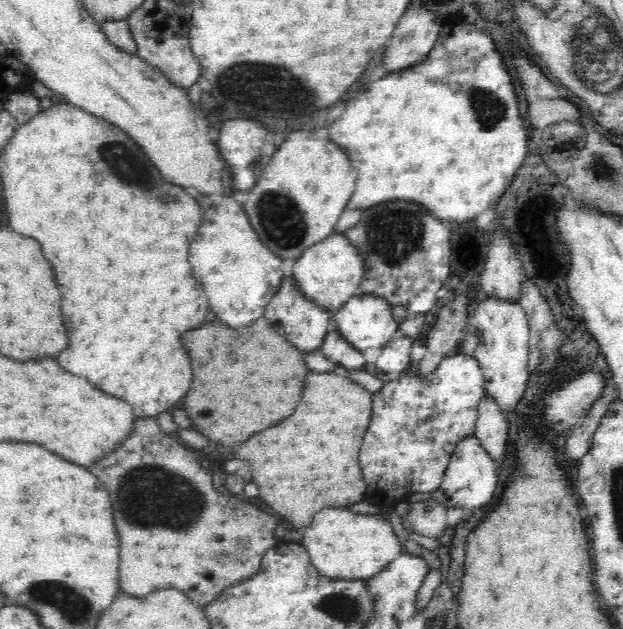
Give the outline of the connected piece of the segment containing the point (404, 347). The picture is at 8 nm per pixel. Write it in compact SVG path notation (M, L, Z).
M404 337L400 340L392 339L381 348L375 365L380 372L391 375L404 374L410 364L410 348L413 339Z

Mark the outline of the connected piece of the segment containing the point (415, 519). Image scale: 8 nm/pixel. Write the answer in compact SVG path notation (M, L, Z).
M433 498L410 504L410 510L402 523L424 536L439 537L448 528L448 509Z

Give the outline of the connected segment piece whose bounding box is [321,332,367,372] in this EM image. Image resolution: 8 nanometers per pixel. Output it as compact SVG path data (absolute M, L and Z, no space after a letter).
M330 332L322 342L321 351L331 363L345 372L362 372L366 368L366 360L361 352L352 348L337 332Z

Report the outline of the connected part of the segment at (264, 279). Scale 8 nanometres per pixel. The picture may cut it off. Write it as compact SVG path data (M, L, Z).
M234 194L204 209L188 258L194 278L206 288L212 310L232 328L246 327L254 318L264 316L266 304L285 281L284 262L261 241L250 223L243 198Z

